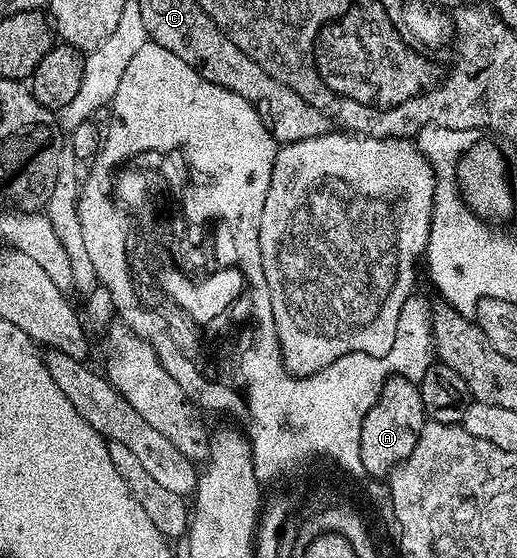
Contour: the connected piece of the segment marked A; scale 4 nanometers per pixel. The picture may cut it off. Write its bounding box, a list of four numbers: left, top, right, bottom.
[361,375,427,478]

